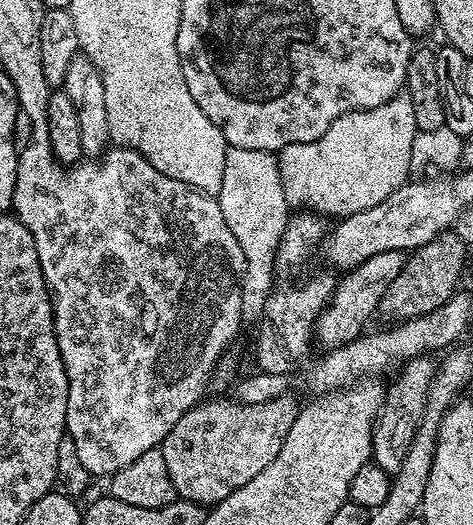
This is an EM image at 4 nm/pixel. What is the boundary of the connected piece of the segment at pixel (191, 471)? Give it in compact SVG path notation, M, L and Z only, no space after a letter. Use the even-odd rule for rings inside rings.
M283 394L266 404L202 401L184 413L184 417L172 425L168 437L164 437L160 445L164 453L164 465L168 465L168 477L172 477L172 485L179 496L199 505L213 505L236 493L236 489L248 485L248 481L252 481L252 477L261 473L276 458L276 453L280 453L280 445L290 428L290 420L298 416L300 403L288 398L287 394Z

